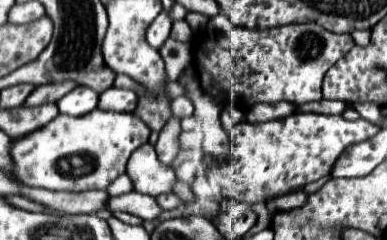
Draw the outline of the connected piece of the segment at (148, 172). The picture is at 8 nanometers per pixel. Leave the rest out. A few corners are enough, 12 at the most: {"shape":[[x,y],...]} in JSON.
{"shape":[[151,143],[127,165],[135,191],[171,193],[175,171],[161,165]]}

